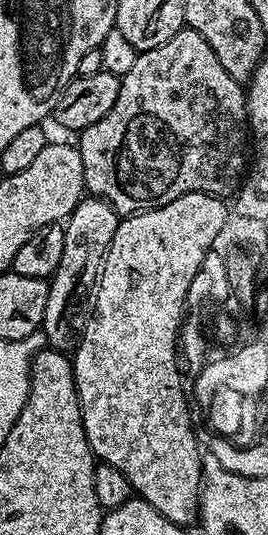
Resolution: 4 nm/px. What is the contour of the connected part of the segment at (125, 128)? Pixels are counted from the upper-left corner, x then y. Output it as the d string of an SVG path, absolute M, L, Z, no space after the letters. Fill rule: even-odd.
M183 27L168 39L168 43L160 43L160 47L141 50L132 63L132 71L125 73L120 79L120 95L116 95L116 104L112 111L92 123L92 127L81 130L79 141L76 141L76 148L80 151L80 159L84 163L84 183L86 193L102 198L109 203L122 217L132 217L135 213L146 213L150 209L159 209L172 199L180 199L180 195L189 193L212 193L216 197L225 198L226 193L233 194L241 186L244 174L248 169L248 118L246 115L246 89L224 71L220 59L216 59L216 51L208 47L208 43L196 32L195 29Z

